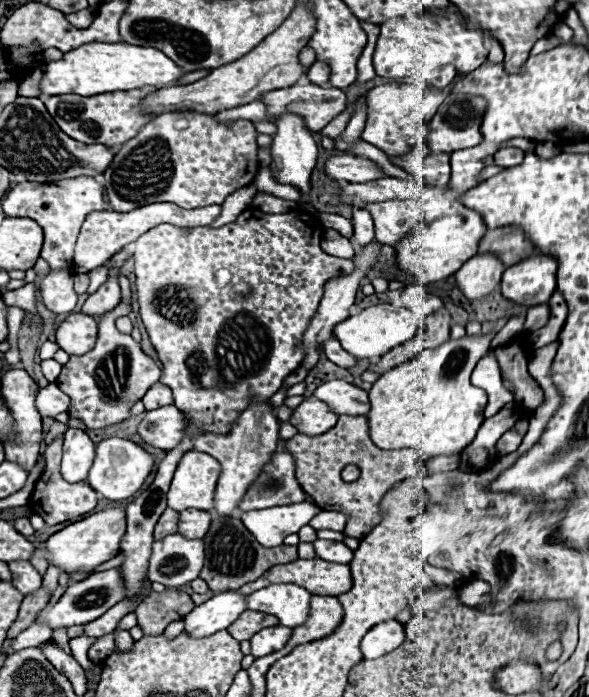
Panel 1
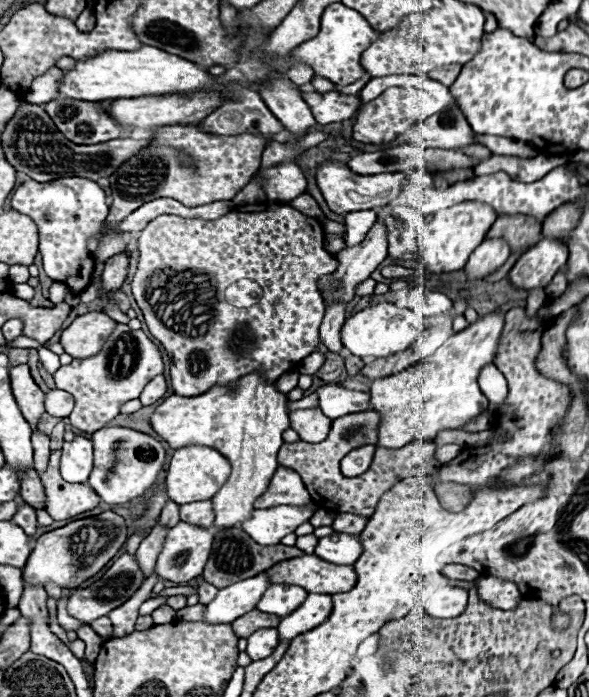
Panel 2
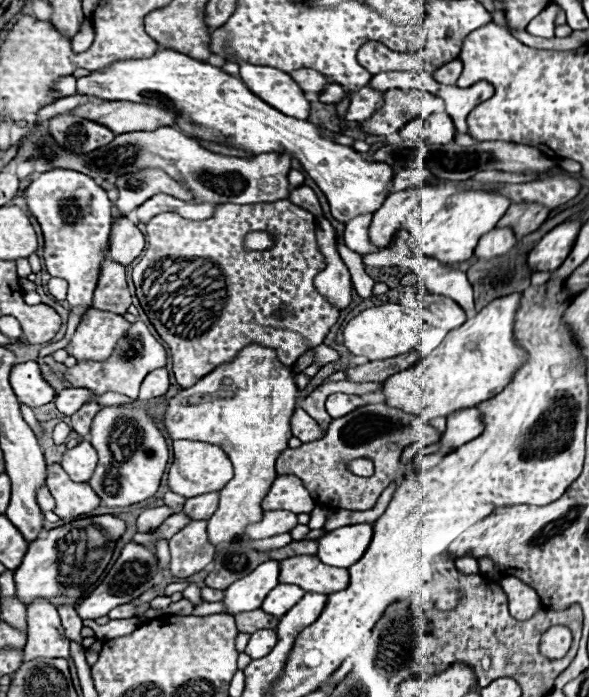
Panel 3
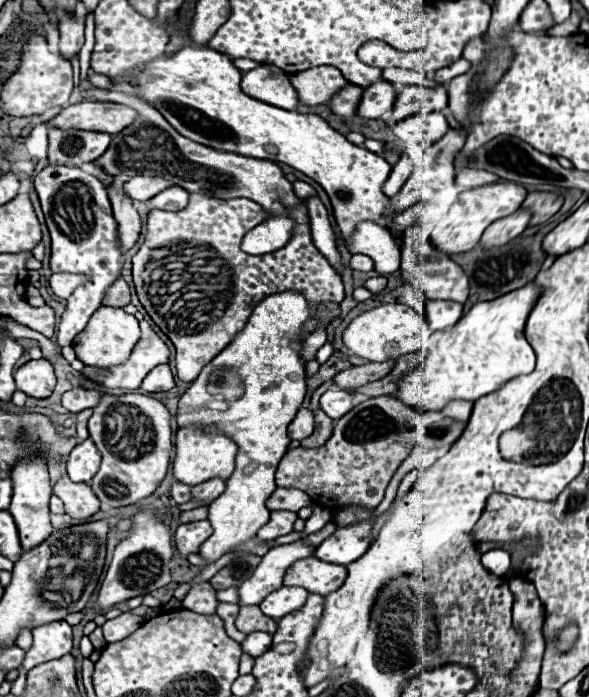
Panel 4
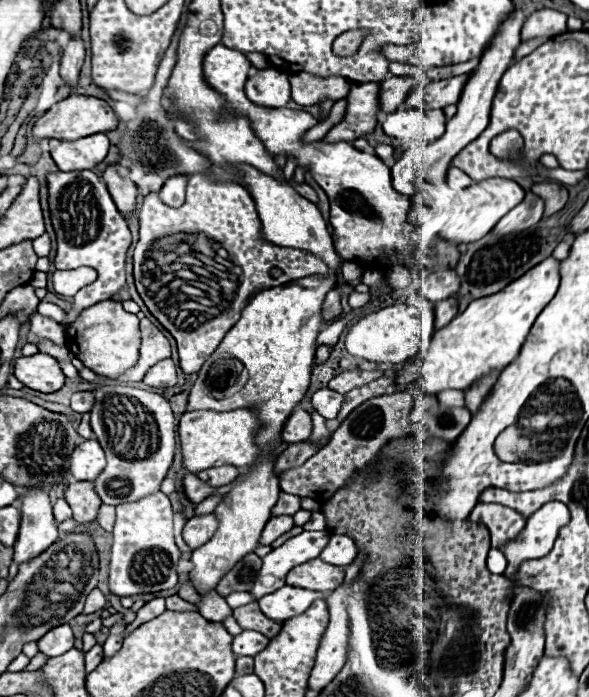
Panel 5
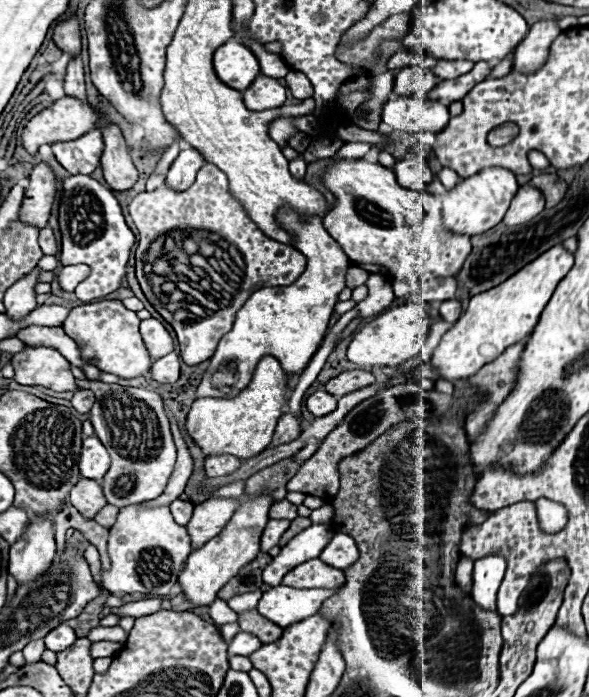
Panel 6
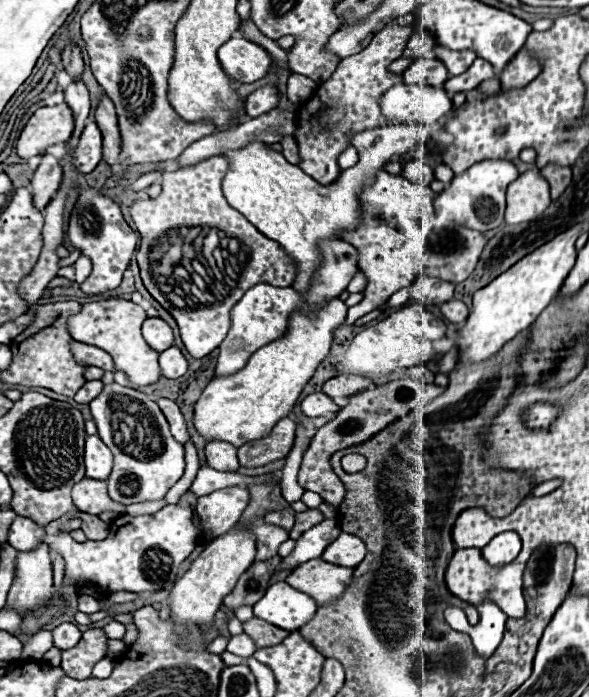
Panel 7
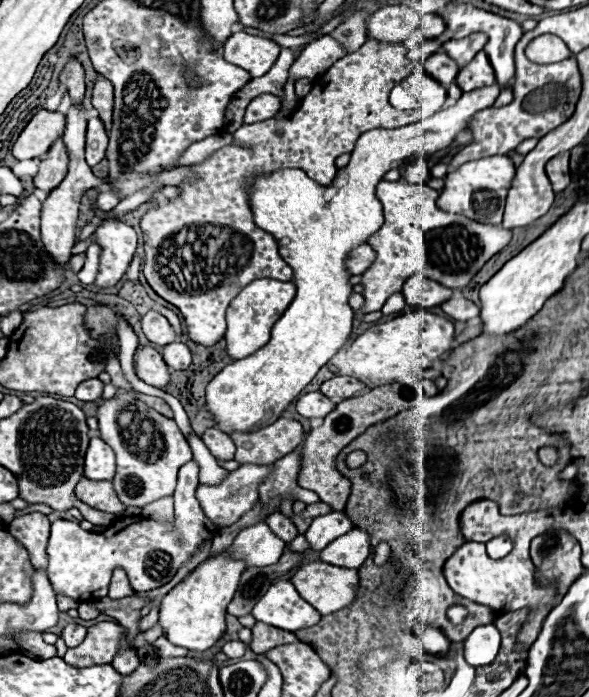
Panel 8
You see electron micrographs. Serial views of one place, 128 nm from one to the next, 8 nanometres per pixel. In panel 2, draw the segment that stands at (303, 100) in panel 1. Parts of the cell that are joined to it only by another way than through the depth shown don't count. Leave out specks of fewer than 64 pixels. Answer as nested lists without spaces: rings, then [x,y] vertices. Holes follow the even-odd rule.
[[[338,90],[328,92],[328,94],[320,94],[320,92],[300,92],[300,94],[310,106],[316,122],[322,126],[350,120],[360,106],[358,96],[344,96]]]

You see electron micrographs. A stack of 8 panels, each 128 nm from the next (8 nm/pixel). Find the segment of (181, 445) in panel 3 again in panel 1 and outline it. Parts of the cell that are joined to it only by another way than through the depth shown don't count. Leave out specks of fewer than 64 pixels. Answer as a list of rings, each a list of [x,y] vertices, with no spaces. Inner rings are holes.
[[[186,452],[176,468],[172,486],[166,494],[168,506],[176,512],[186,508],[214,510],[214,488],[220,474],[220,464],[202,452]]]

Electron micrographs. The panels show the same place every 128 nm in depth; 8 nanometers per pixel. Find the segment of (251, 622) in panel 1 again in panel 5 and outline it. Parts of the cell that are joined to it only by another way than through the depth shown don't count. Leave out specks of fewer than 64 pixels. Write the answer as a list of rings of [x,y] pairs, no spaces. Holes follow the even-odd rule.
[[[252,602],[252,604],[236,608],[234,618],[238,620],[238,624],[244,630],[256,630],[256,632],[260,632],[260,634],[264,634],[268,638],[274,638],[282,628],[280,622],[274,622],[274,620],[262,616],[262,612],[258,608],[258,602]]]

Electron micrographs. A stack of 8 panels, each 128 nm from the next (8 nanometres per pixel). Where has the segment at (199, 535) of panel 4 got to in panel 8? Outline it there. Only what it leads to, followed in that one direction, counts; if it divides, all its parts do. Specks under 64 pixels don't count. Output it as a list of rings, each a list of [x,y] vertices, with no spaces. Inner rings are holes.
[[[242,464],[238,470],[230,472],[218,486],[198,486],[196,498],[200,500],[200,506],[204,514],[218,526],[230,526],[234,524],[242,514],[246,514],[258,500],[258,484],[262,478],[270,474],[270,466],[256,466],[256,464]]]

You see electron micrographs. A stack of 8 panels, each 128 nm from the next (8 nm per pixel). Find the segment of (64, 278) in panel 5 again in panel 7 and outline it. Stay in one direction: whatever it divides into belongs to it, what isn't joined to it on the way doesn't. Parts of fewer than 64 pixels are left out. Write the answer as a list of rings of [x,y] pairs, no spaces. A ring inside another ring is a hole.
[[[80,256],[72,266],[74,266],[74,270],[76,270],[76,282],[78,282],[78,284],[82,284],[82,282],[88,278],[90,270],[92,270],[90,260],[88,260],[88,258],[84,258],[84,256]]]

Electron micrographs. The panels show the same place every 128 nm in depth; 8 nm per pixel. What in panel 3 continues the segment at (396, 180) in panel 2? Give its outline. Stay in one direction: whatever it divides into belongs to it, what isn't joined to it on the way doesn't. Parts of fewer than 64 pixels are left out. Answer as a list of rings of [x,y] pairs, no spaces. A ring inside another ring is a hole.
[[[158,50],[150,58],[116,60],[110,68],[100,68],[78,78],[76,94],[94,96],[98,100],[128,100],[170,108],[176,112],[176,126],[196,140],[212,140],[252,154],[290,152],[324,192],[332,216],[340,222],[376,212],[384,204],[386,194],[390,194],[388,186],[394,178],[394,170],[390,166],[368,162],[350,146],[322,138],[318,126],[308,120],[284,116],[252,94],[240,78],[174,50]]]

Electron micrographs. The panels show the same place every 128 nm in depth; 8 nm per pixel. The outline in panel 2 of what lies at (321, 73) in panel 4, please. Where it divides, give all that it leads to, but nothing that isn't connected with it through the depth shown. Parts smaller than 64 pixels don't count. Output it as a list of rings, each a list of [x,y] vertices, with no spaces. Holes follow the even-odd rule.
[[[300,64],[300,68],[290,68],[290,72],[286,72],[286,76],[296,86],[302,86],[302,84],[306,84],[306,82],[310,82],[314,78],[314,70],[308,64]]]

